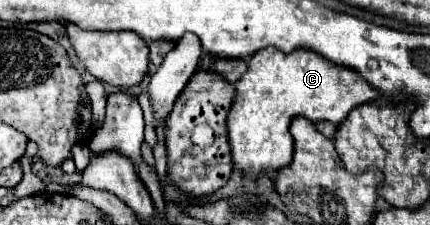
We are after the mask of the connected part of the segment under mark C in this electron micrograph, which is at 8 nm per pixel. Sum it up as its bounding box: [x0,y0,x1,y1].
[226,48,380,200]

